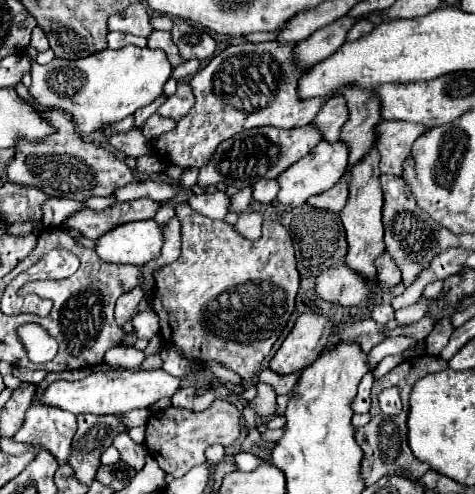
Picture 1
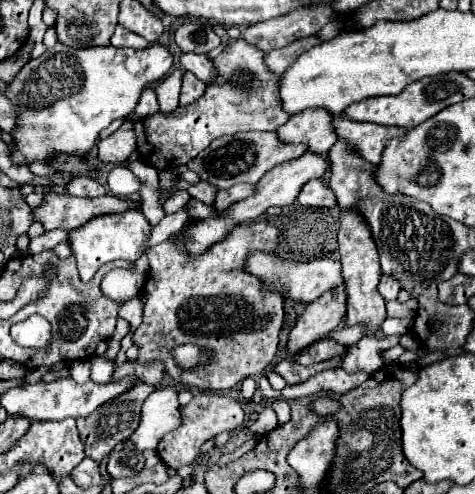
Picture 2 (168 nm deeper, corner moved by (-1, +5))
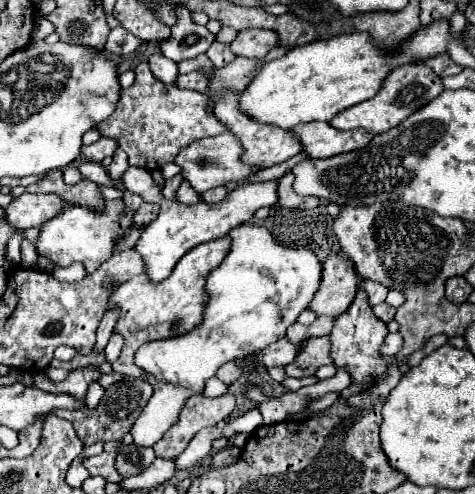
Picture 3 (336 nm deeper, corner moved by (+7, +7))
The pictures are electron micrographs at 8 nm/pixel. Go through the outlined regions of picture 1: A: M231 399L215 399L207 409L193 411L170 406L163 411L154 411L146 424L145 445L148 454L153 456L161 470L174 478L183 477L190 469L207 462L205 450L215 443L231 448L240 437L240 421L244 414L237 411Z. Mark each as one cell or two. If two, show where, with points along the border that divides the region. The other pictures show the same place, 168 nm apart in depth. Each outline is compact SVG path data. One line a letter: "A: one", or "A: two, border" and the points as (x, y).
A: one

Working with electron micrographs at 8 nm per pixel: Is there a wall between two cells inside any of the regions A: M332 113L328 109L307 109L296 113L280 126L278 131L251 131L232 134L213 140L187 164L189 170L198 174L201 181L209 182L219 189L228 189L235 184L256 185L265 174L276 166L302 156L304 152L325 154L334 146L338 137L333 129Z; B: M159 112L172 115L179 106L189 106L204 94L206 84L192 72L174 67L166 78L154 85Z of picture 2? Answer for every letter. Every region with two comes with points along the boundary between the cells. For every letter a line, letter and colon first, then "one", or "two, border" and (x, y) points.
A: two, border (277, 131), (276, 136), (281, 141), (287, 144), (302, 142), (307, 150)
B: two, border (183, 71), (178, 94), (179, 105)

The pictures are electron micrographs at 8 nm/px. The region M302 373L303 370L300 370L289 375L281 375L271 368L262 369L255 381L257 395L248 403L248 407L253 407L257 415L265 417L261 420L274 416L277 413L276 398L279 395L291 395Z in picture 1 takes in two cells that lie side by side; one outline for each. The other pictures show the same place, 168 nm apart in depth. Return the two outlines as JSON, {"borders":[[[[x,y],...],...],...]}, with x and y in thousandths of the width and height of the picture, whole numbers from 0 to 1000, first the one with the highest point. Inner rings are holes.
{"borders":[[[[562,745],[552,747],[552,751],[541,757],[539,771],[552,771],[552,775],[566,777],[568,785],[575,785],[585,802],[613,800],[636,755],[638,749],[632,749],[608,759],[592,759],[589,755],[573,751],[571,745]]],[[[537,771],[541,783],[541,800],[537,808],[522,816],[522,824],[533,824],[541,840],[549,840],[549,850],[562,850],[566,844],[583,836],[581,806],[585,800],[575,785],[552,771]]]]}

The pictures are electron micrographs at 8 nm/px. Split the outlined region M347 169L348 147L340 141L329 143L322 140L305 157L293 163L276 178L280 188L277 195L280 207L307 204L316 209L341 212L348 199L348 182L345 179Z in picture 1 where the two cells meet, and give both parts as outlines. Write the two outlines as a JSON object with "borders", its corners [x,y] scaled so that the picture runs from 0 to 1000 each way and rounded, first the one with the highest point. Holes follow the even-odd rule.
{"borders":[[[[680,283],[661,302],[655,304],[642,318],[636,318],[602,346],[596,346],[581,360],[581,370],[587,372],[587,393],[583,407],[589,419],[629,419],[644,413],[646,403],[657,395],[691,387],[712,370],[718,360],[726,360],[733,342],[733,298],[724,289],[707,285],[707,289],[682,287]]],[[[718,360],[691,387],[680,387],[667,395],[657,395],[646,403],[646,417],[691,425],[697,429],[718,429],[733,403],[733,368],[726,360]]]]}

